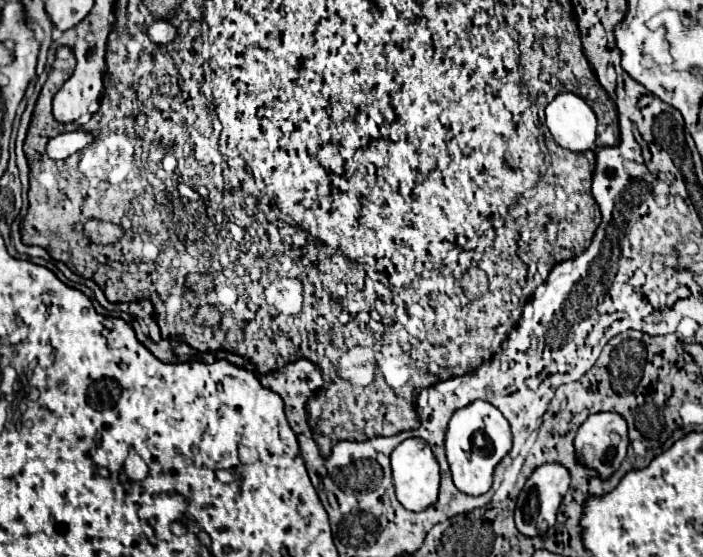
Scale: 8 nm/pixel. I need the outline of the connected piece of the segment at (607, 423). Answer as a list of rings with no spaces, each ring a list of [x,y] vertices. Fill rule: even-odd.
[[[600,411],[596,415],[590,415],[578,429],[578,435],[574,439],[576,455],[586,465],[596,469],[602,477],[610,477],[626,457],[628,447],[628,425],[622,415],[616,415],[612,411]]]

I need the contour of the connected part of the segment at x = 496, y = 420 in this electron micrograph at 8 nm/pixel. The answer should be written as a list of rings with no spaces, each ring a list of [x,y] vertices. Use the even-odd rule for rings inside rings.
[[[474,401],[456,411],[446,433],[446,457],[454,485],[468,495],[482,495],[492,487],[494,467],[512,449],[512,433],[504,415],[486,401]]]

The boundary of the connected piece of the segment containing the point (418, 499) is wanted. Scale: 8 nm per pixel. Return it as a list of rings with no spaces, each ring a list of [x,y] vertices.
[[[406,439],[392,451],[392,483],[396,489],[398,501],[410,511],[424,511],[434,505],[438,499],[438,483],[440,483],[440,467],[432,449],[424,439]]]

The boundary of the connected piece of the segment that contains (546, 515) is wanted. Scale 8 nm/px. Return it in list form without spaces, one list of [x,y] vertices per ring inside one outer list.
[[[544,463],[532,471],[532,475],[526,479],[524,489],[518,495],[516,503],[516,527],[522,535],[526,537],[538,537],[544,535],[548,527],[556,523],[556,511],[560,507],[562,497],[566,495],[570,485],[570,475],[568,469],[560,463]]]

